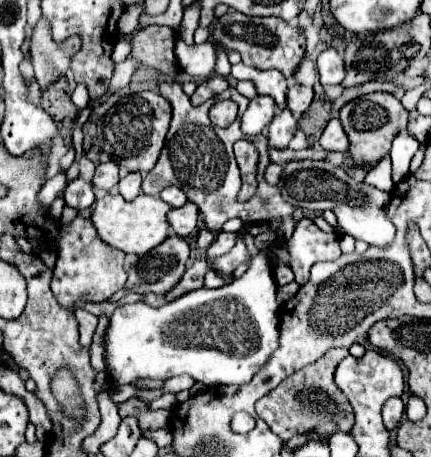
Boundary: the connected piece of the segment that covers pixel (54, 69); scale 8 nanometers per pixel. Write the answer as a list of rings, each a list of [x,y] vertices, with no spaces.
[[[40,19],[30,39],[30,53],[32,53],[36,81],[44,87],[50,85],[56,77],[64,75],[68,71],[70,55],[80,51],[80,47],[82,47],[80,35],[68,37],[66,45],[54,45],[48,21]]]

